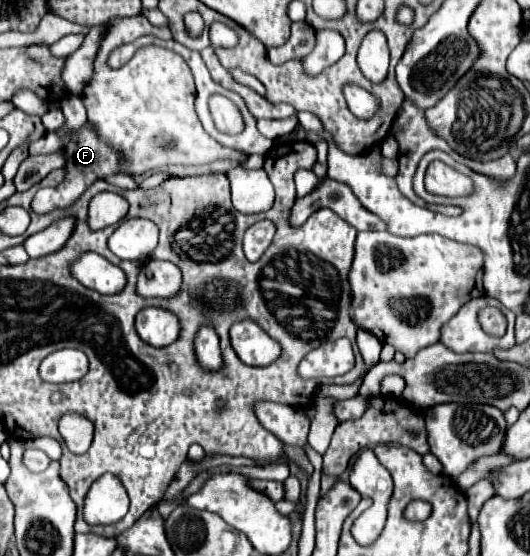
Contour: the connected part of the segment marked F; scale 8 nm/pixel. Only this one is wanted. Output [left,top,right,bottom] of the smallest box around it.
[29,125,119,213]

